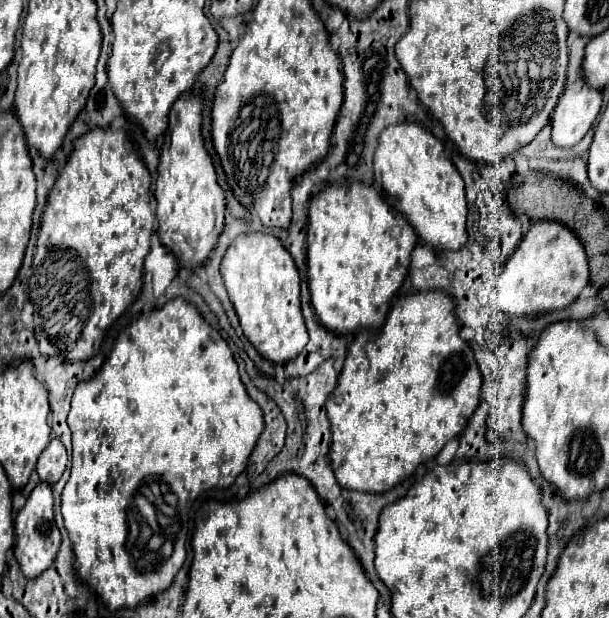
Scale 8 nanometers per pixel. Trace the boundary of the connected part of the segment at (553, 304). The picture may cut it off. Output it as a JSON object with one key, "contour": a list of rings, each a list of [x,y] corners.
{"contour":[[[535,221],[497,279],[497,303],[507,315],[539,315],[569,307],[589,283],[587,255],[577,235],[555,221]]]}

